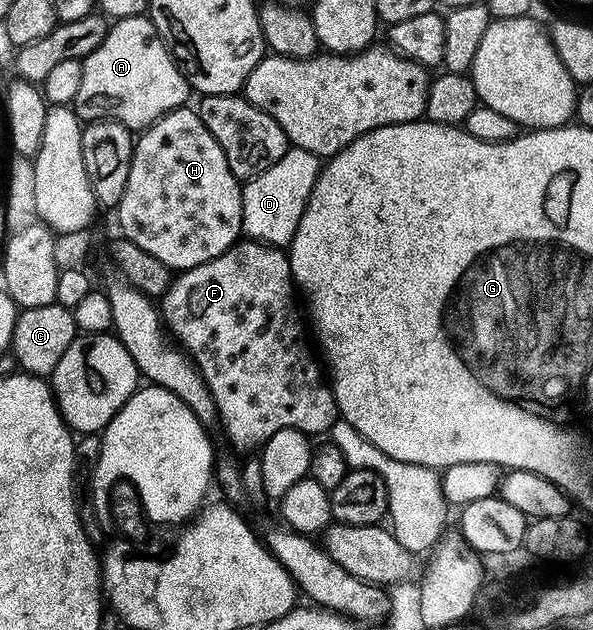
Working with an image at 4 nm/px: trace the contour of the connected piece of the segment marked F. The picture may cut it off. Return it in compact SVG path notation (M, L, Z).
M250 239L236 241L221 255L217 255L217 259L209 259L197 267L182 270L171 281L168 289L161 296L161 320L183 353L195 362L195 368L202 375L204 383L206 383L215 400L216 411L219 413L218 424L220 426L223 425L223 433L228 437L226 440L236 450L238 448L251 449L254 445L255 448L262 446L264 441L268 441L272 435L282 429L299 429L308 435L314 435L314 433L326 434L337 419L335 395L331 391L330 384L325 380L325 373L321 368L320 362L318 360L315 362L311 357L298 357L297 354L291 353L294 349L303 349L307 345L306 339L303 338L303 321L299 318L299 309L301 313L301 305L297 300L297 286L291 280L291 264L287 262L286 252L282 248L265 245L261 241Z

